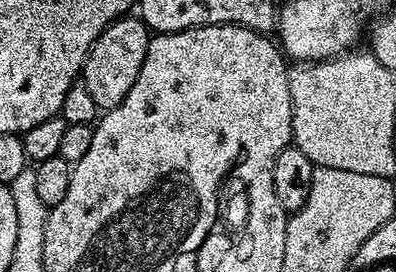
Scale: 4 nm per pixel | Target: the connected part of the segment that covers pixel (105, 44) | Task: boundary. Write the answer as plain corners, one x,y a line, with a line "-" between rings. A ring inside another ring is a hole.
138,17
115,19
97,37
97,41
87,52
81,81
89,89
89,97
93,97
100,112
111,111
117,105
121,105
125,97
129,97
129,89
133,89
133,81
137,81
137,73
141,73
141,65
145,65
145,53
149,49
152,38
152,32
147,24

